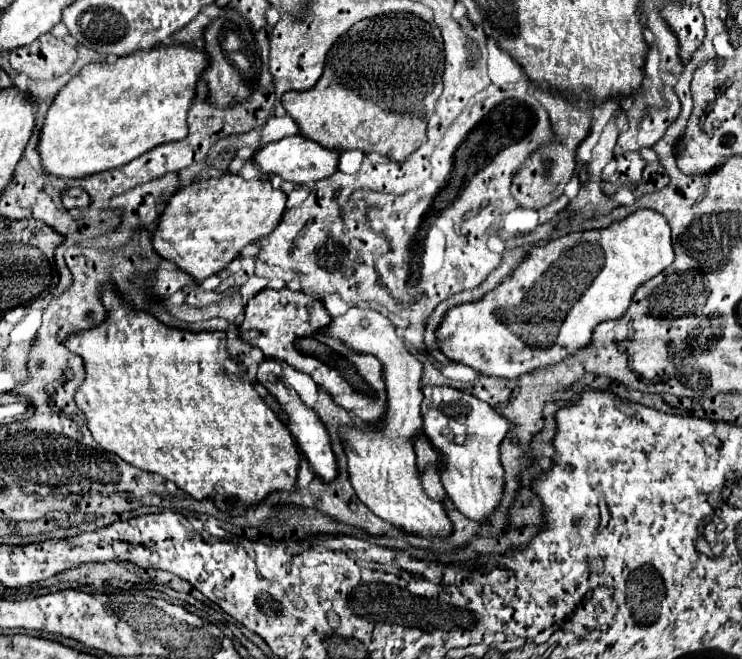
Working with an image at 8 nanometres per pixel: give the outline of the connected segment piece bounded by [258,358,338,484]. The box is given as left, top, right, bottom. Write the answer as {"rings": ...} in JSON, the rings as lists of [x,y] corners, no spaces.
{"rings":[[[266,358],[264,362],[260,362],[260,366],[258,366],[258,384],[262,384],[262,386],[268,390],[268,394],[276,400],[276,404],[280,406],[280,410],[288,416],[286,426],[290,428],[290,434],[294,436],[300,452],[302,452],[302,454],[306,456],[306,460],[310,462],[314,474],[316,474],[324,484],[334,482],[336,476],[338,476],[338,464],[336,464],[336,456],[334,456],[334,452],[332,452],[330,434],[328,434],[324,422],[320,420],[318,412],[316,412],[314,408],[306,406],[306,404],[300,400],[298,392],[296,392],[296,390],[286,382],[286,378],[282,376],[280,364],[278,364],[276,360],[272,360],[272,358]]]}

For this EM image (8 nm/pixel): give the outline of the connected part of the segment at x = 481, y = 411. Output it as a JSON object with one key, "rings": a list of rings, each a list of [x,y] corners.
{"rings":[[[424,386],[422,392],[422,430],[442,454],[440,480],[448,492],[448,498],[466,518],[488,524],[488,516],[496,510],[504,496],[500,444],[514,424],[470,392],[462,392],[452,386]]]}

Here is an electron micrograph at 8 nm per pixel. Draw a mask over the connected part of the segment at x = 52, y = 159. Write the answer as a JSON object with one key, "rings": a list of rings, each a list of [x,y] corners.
{"rings":[[[160,44],[156,48],[150,48],[150,50],[138,50],[138,52],[132,52],[130,56],[120,56],[116,62],[108,64],[108,62],[94,62],[94,64],[86,64],[54,98],[48,114],[46,114],[46,120],[44,120],[44,134],[40,138],[40,156],[44,160],[44,166],[50,174],[54,176],[60,176],[60,178],[84,178],[84,176],[90,176],[90,174],[96,174],[96,172],[102,172],[102,170],[110,170],[110,168],[118,168],[118,166],[124,166],[128,164],[130,160],[138,158],[142,152],[148,152],[164,142],[174,142],[174,140],[184,140],[186,134],[188,134],[188,122],[186,122],[186,116],[188,116],[188,108],[196,96],[196,82],[198,78],[202,76],[202,72],[206,70],[210,62],[210,56],[204,52],[204,50],[196,50],[196,48],[186,48],[184,44]]]}

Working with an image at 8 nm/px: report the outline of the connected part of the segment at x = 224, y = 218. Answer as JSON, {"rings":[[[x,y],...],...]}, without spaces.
{"rings":[[[230,172],[220,178],[196,180],[166,202],[152,234],[152,246],[160,258],[172,260],[200,284],[226,268],[246,244],[270,234],[278,226],[284,210],[286,194],[274,190],[270,180],[244,180]]]}

